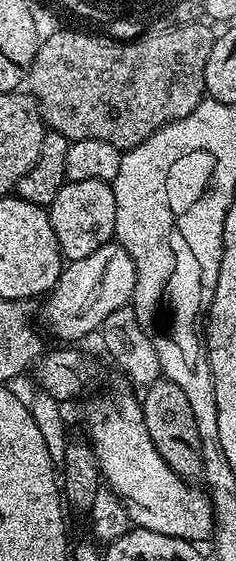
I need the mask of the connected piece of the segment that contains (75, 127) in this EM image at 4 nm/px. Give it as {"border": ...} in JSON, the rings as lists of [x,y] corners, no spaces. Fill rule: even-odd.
{"border":[[[61,29],[38,44],[27,85],[37,98],[46,126],[54,133],[62,133],[70,143],[79,139],[103,139],[119,150],[133,149],[162,129],[168,121],[178,121],[195,111],[195,107],[206,96],[207,55],[211,55],[213,43],[199,41],[189,47],[185,41],[183,47],[177,45],[177,53],[161,53],[161,47],[135,51],[97,51],[97,35]]]}

